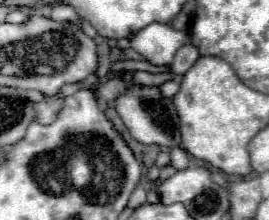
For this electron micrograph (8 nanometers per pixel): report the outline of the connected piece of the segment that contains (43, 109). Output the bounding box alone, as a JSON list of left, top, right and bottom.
[36,96,62,124]

